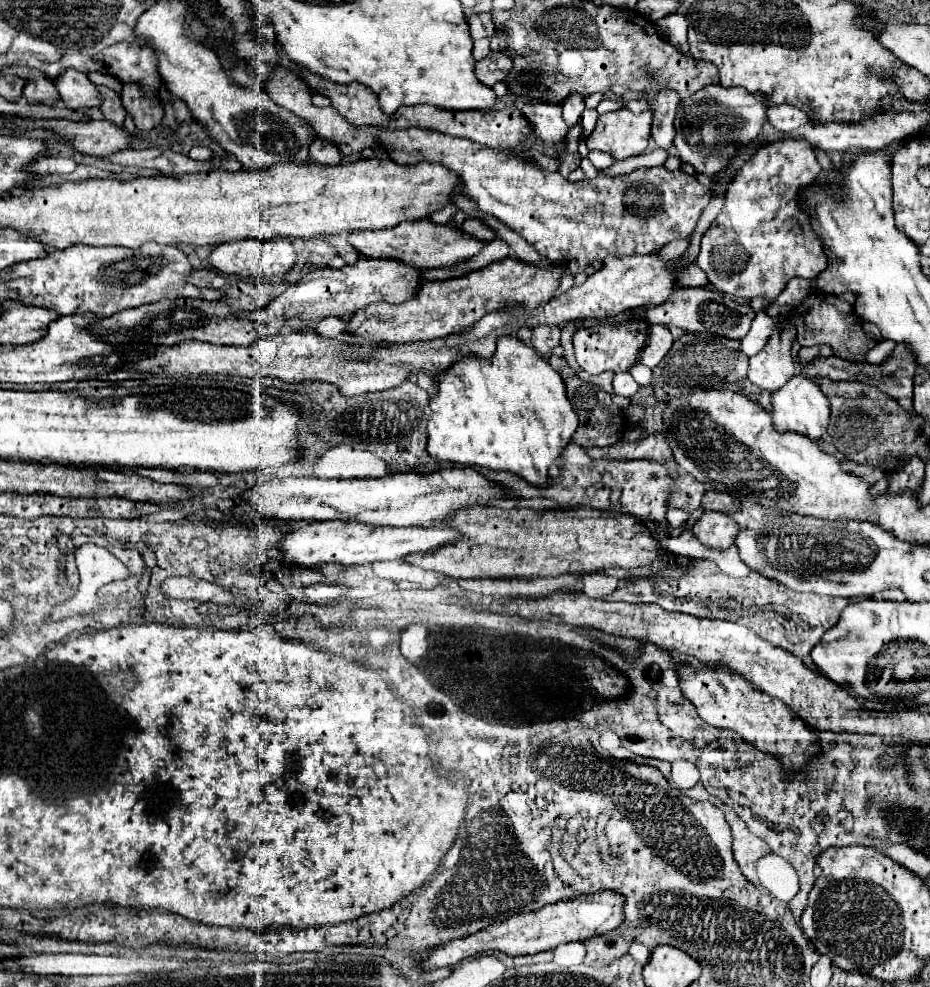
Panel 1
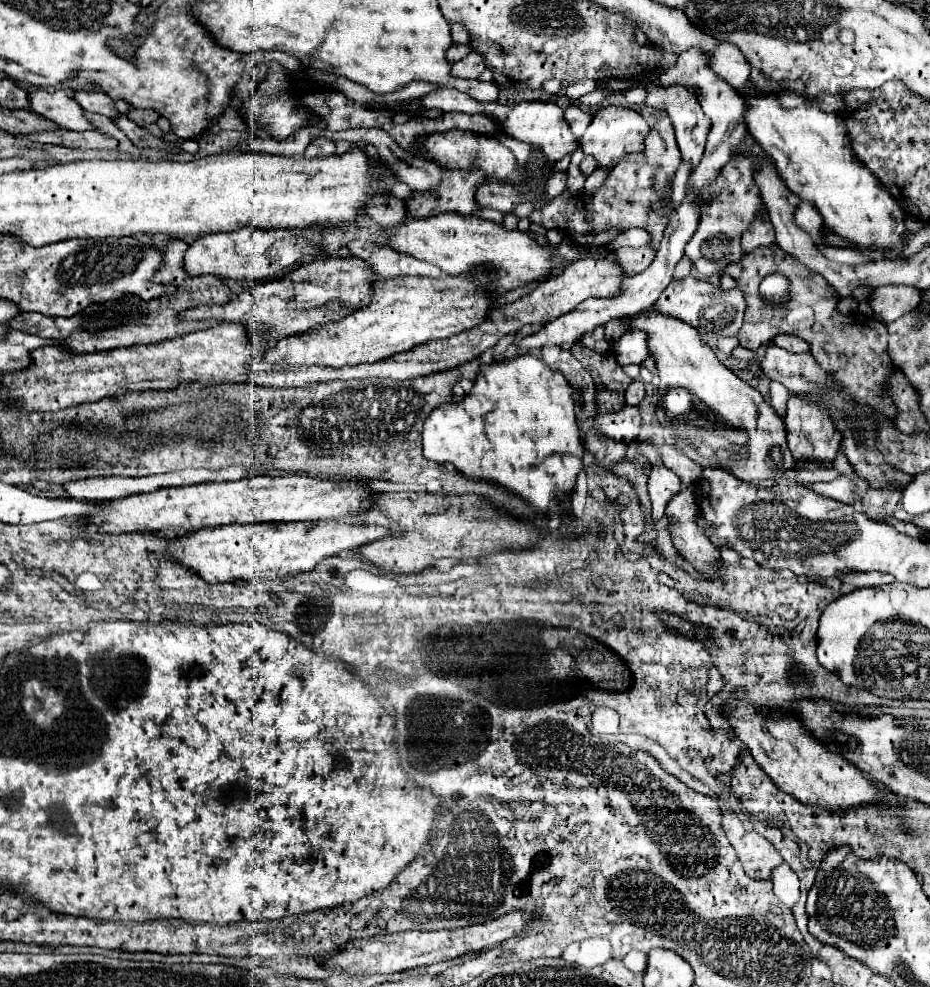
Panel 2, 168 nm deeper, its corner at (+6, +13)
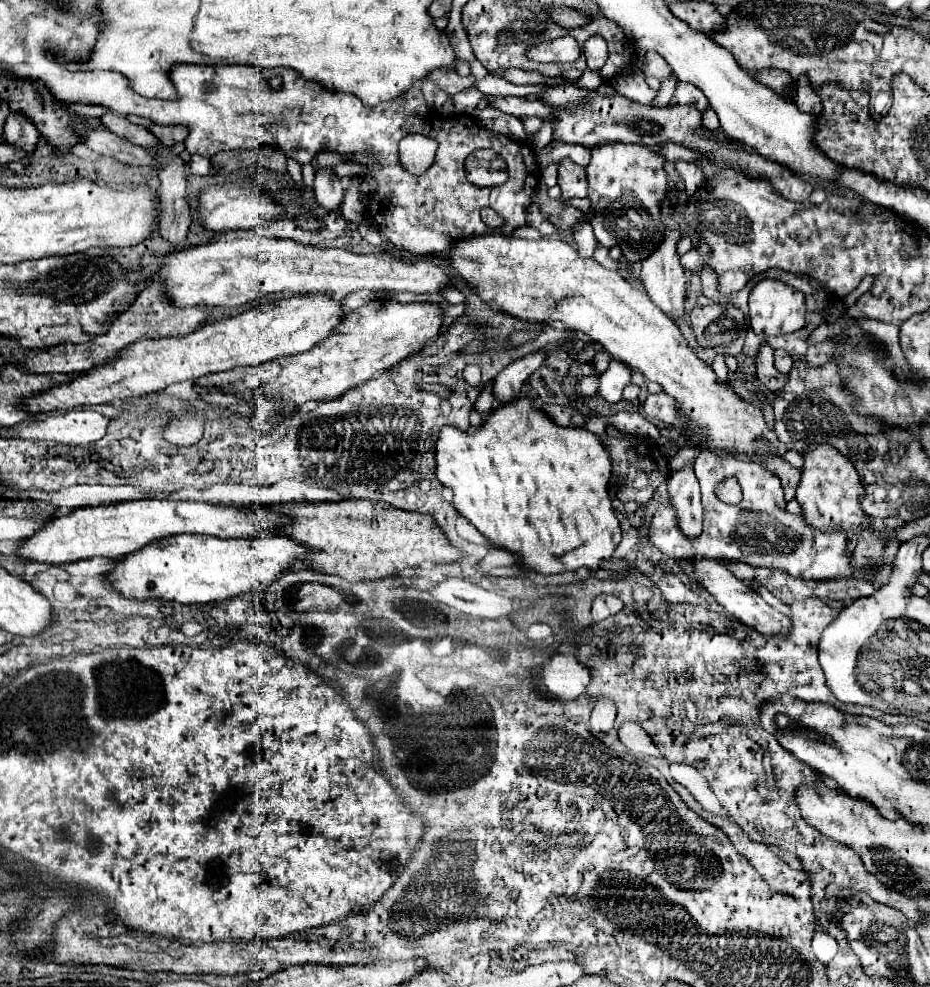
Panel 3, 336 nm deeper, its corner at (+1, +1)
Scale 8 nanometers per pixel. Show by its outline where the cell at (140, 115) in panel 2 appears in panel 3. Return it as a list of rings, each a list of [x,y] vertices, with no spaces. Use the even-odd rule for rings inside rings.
[[[153,125],[149,129],[165,147],[173,147],[175,143],[185,141],[185,137],[189,135],[189,129],[183,125]]]

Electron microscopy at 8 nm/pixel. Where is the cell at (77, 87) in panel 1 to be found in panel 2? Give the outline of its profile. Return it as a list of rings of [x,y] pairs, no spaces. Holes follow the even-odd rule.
[[[92,87],[88,91],[86,89],[76,89],[74,99],[82,109],[86,109],[90,113],[102,113],[106,117],[114,117],[118,113],[112,105],[112,99],[108,95],[104,95],[98,87]]]

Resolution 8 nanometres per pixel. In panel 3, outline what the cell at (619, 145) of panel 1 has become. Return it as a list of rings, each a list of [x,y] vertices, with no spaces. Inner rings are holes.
[[[605,143],[591,151],[591,163],[587,167],[591,211],[587,219],[595,239],[607,249],[615,245],[621,247],[623,259],[631,265],[639,265],[663,243],[665,225],[661,203],[667,193],[667,173],[663,165],[665,159],[661,155],[651,155],[649,147],[639,145]]]

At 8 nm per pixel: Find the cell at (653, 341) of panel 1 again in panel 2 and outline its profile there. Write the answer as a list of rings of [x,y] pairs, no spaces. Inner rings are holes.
[[[628,329],[614,345],[614,357],[620,365],[626,363],[644,363],[650,355],[648,351],[648,335],[640,329]]]

